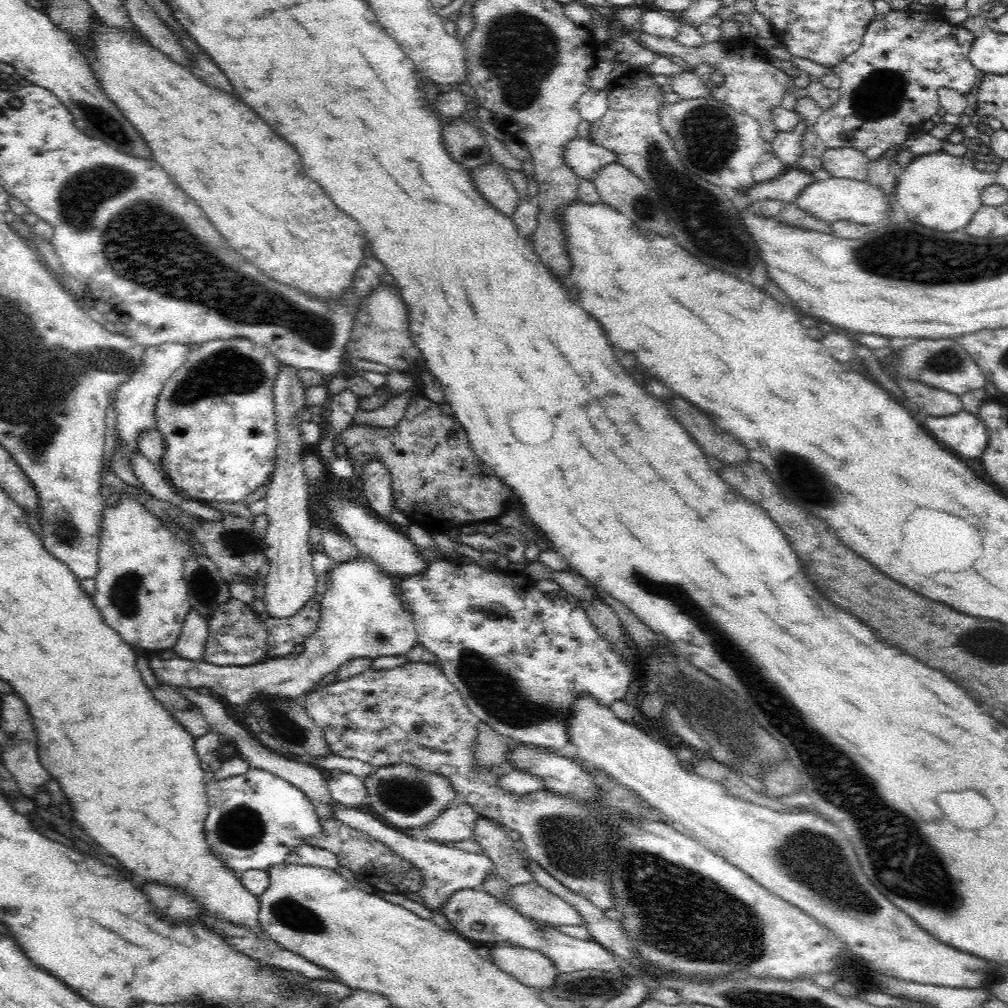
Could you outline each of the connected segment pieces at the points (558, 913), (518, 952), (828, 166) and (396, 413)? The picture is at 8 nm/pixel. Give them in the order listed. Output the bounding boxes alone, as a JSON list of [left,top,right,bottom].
[[510,880,587,927],[490,946,559,989],[821,147,871,181],[353,392,412,428]]

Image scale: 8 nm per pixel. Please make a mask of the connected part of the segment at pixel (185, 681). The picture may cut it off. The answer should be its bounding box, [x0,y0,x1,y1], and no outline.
[148,557,419,708]

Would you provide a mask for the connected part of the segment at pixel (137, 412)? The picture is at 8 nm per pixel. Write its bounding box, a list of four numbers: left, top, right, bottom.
[113,342,191,465]

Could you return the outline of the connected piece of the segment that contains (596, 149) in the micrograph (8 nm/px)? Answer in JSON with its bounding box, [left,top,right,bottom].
[563,136,617,181]

